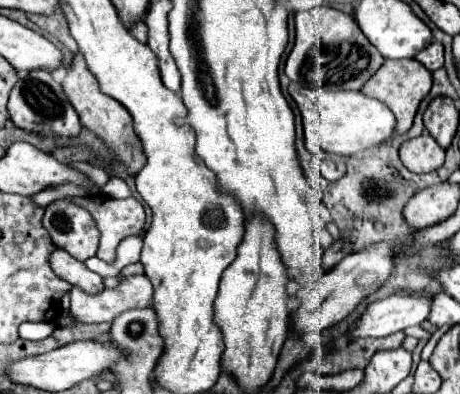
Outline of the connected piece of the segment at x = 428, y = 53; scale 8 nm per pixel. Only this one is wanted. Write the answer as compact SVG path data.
M433 41L429 47L425 47L423 51L419 51L415 55L415 59L419 63L423 63L429 71L435 71L435 69L441 69L443 67L443 45Z

